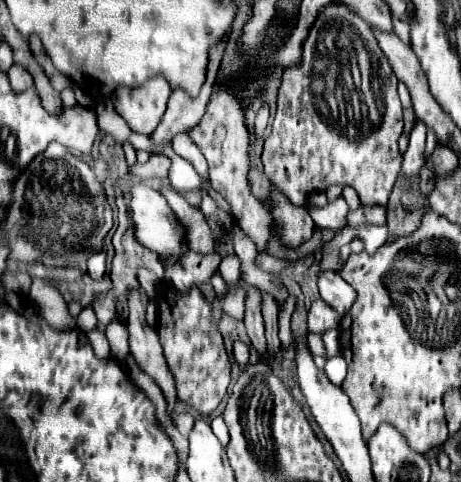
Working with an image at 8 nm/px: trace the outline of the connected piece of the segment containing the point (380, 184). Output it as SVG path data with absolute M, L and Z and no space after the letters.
M297 65L295 69L287 69L283 73L283 81L279 87L277 94L277 111L275 121L273 121L273 129L269 139L263 145L263 155L261 161L265 165L265 175L271 179L273 185L277 185L293 205L303 207L305 205L305 197L311 191L325 191L331 185L349 185L357 191L361 205L387 205L389 195L393 191L393 185L399 177L401 171L401 151L397 147L397 141L403 133L403 113L401 113L401 105L399 105L399 97L397 97L397 89L387 93L387 87L383 91L383 119L381 123L361 139L361 143L353 143L351 139L347 139L345 135L337 133L335 129L331 129L325 119L319 119L317 107L313 105L313 89L311 89L313 77L303 77L301 65Z

